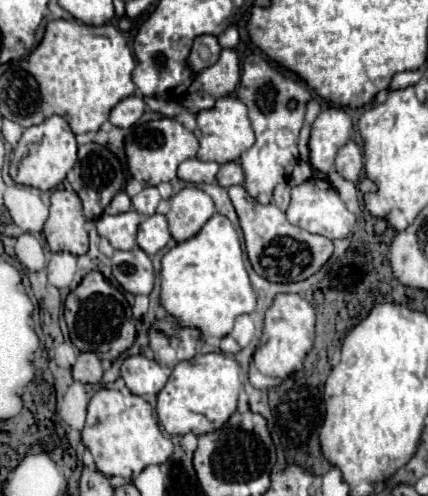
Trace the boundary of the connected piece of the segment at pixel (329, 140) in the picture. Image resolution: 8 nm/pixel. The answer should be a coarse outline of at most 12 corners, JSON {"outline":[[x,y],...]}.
{"outline":[[341,108],[323,110],[311,128],[311,166],[333,170],[351,140],[353,120]]}

